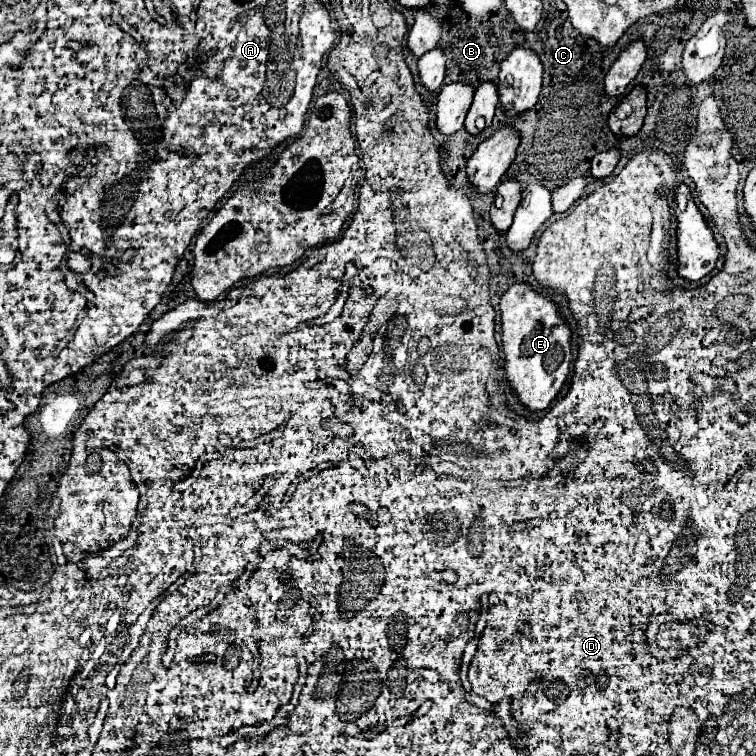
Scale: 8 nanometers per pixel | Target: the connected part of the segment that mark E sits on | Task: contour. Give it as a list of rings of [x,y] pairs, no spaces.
[[[530,284],[510,286],[500,300],[504,370],[518,402],[532,412],[542,412],[560,392],[570,370],[570,328],[560,308],[546,296],[534,292]]]

